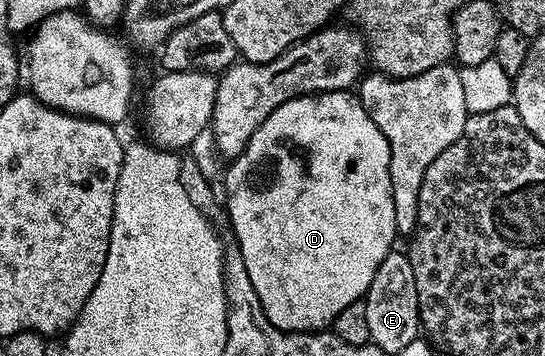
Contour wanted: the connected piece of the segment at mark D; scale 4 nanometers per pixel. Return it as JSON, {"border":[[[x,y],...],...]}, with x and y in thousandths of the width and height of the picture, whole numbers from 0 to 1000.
{"border":[[[596,256],[578,267],[554,267],[547,278],[525,284],[525,295],[506,301],[503,317],[495,317],[495,329],[488,329],[488,340],[473,351],[448,427],[417,461],[409,503],[411,537],[418,545],[415,590],[422,612],[422,649],[440,694],[444,733],[451,744],[451,778],[459,778],[466,823],[473,823],[473,846],[488,890],[510,924],[582,933],[600,921],[613,890],[620,890],[620,879],[635,868],[635,857],[666,840],[675,826],[675,803],[679,789],[686,789],[686,767],[694,767],[694,744],[721,702],[725,683],[719,680],[728,680],[730,663],[723,621],[723,553],[716,531],[716,407],[708,385],[701,385],[701,362],[686,351],[679,317],[672,317],[651,264],[639,256]]]}

